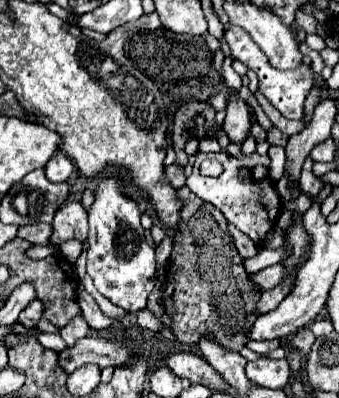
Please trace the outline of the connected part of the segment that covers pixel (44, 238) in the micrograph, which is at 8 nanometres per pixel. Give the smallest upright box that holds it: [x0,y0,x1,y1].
[18,224,60,252]

